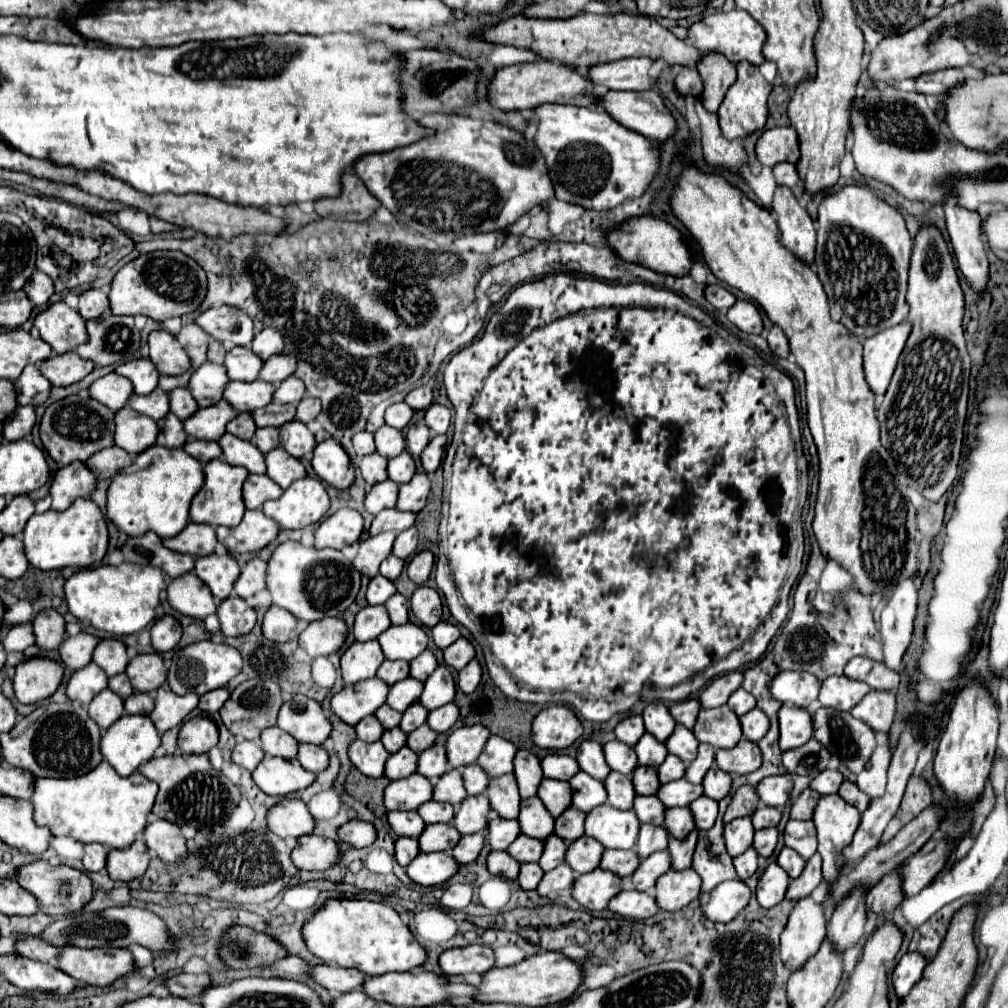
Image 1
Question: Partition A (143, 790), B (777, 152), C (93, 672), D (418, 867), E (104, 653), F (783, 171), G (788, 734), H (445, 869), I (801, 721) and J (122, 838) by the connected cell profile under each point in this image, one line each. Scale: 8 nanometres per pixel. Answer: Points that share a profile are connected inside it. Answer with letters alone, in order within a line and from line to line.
A J
B
C
D H
E
F
G I

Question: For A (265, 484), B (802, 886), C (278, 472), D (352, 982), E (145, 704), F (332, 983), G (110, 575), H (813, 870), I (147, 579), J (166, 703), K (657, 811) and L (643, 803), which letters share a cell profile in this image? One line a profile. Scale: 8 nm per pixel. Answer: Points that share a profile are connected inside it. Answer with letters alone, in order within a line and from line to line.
A
B H
C
D F
E
G I
J
K L

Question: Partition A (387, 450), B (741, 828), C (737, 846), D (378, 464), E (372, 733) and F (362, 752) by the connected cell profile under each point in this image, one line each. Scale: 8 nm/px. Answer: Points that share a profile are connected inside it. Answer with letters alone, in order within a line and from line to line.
A
B C
D
E
F

